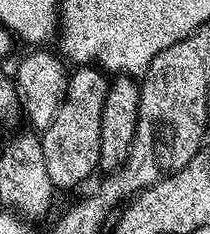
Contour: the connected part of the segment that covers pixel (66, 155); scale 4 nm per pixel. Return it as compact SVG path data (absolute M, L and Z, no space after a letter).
M83 65L68 74L66 95L50 125L40 134L44 162L54 190L73 189L99 169L99 123L103 123L103 99L107 99L110 78L98 66Z

